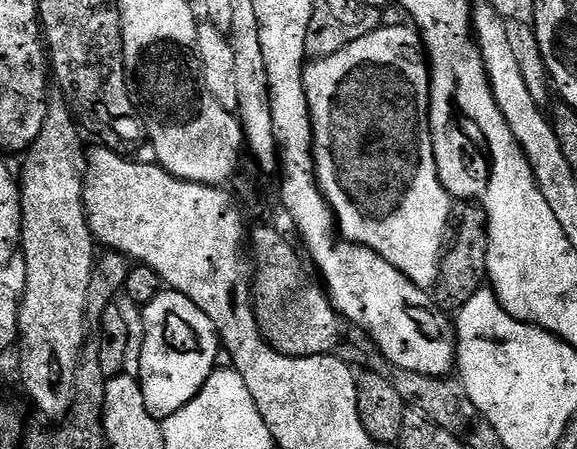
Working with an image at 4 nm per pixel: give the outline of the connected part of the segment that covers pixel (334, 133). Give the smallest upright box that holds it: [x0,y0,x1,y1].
[304,26,454,287]

